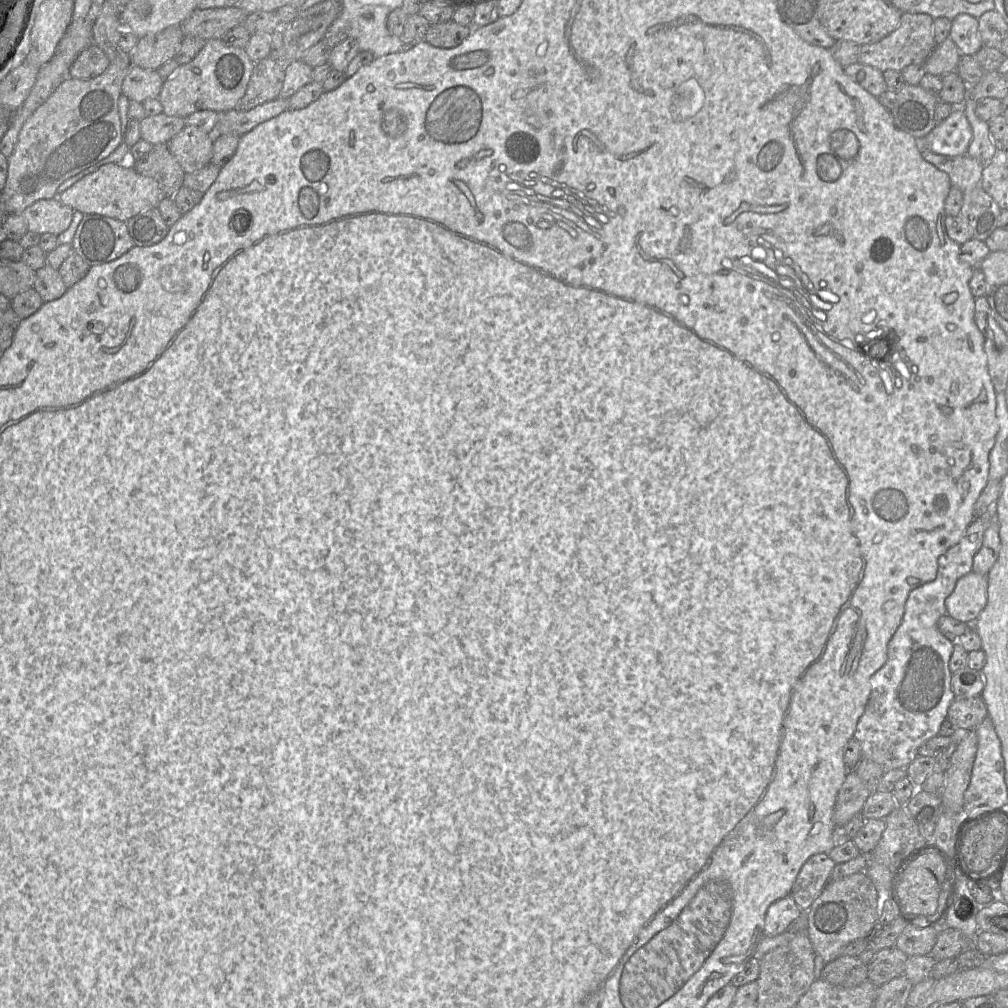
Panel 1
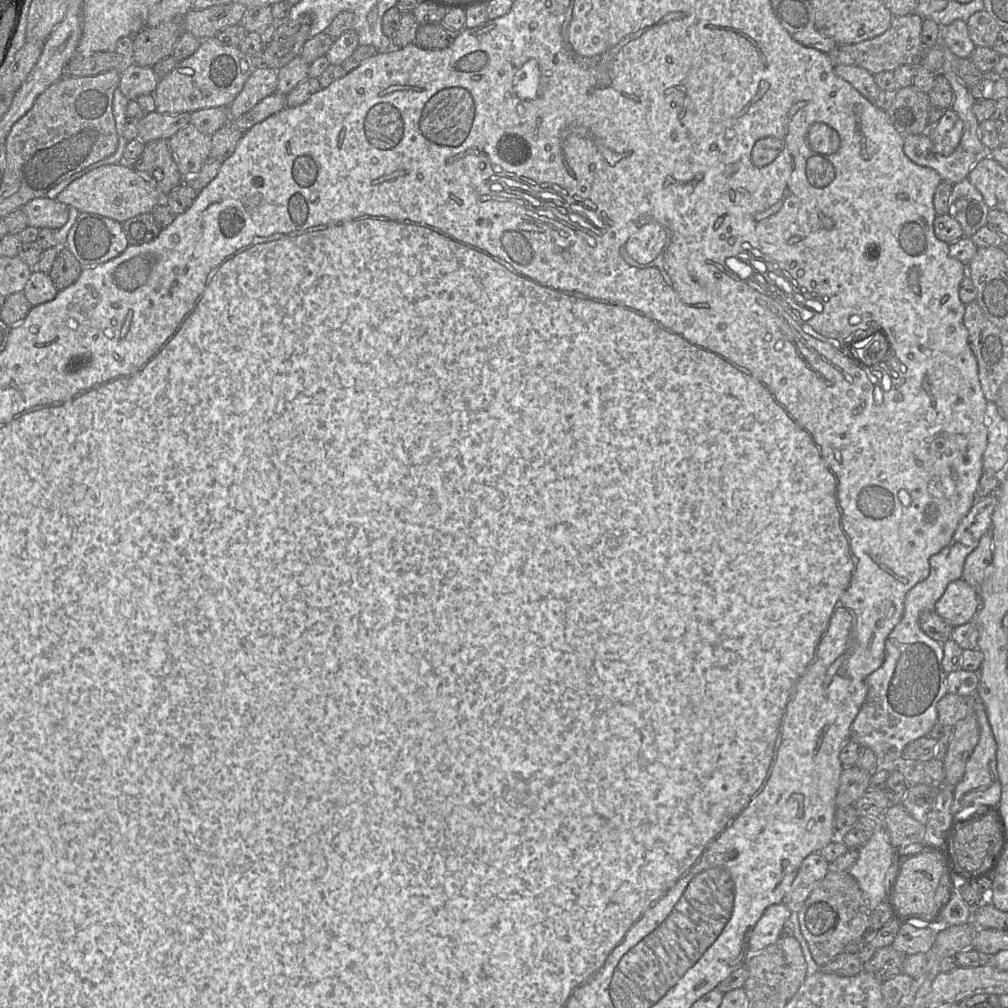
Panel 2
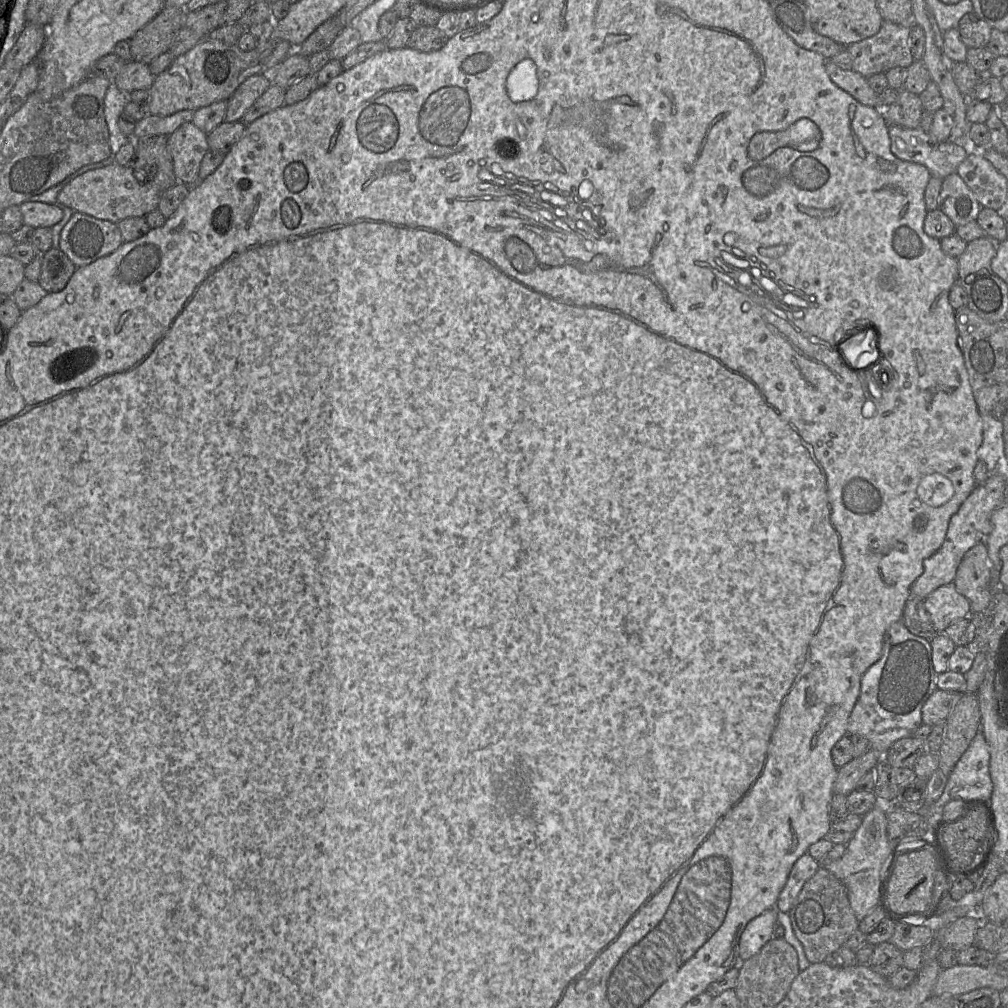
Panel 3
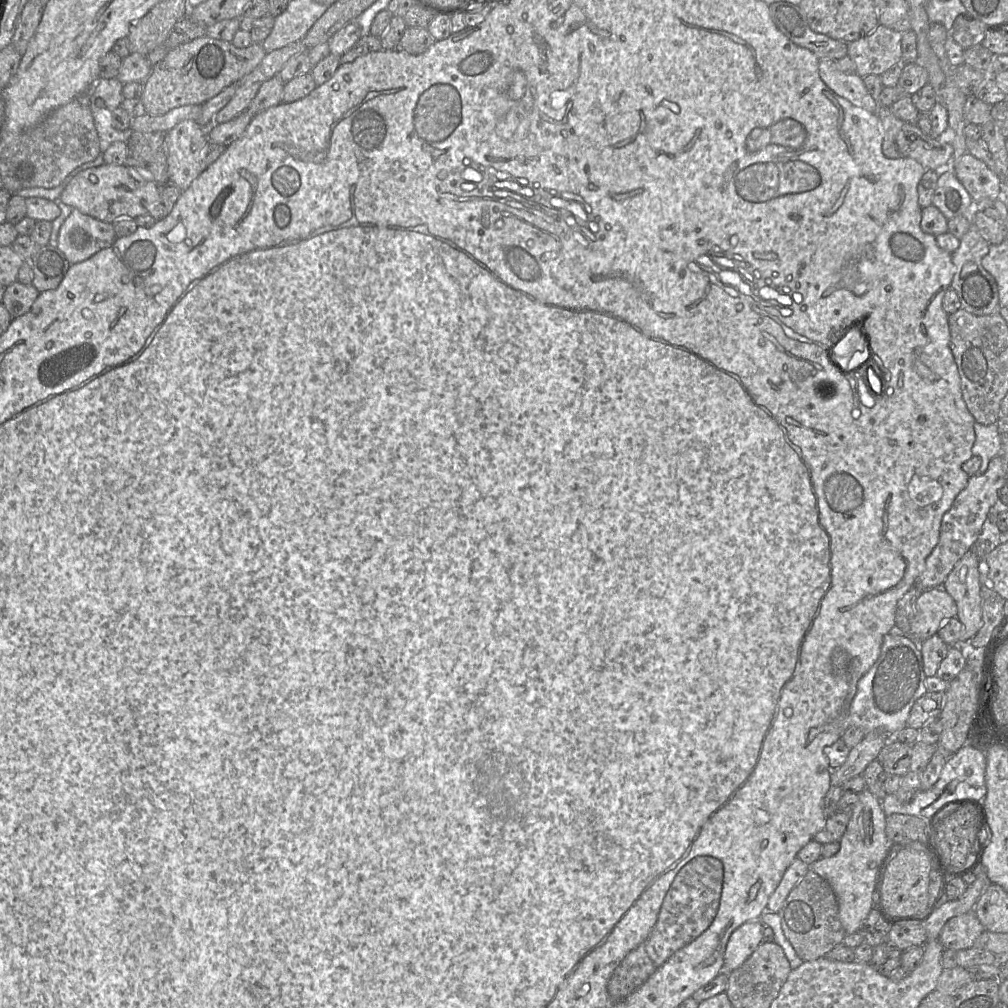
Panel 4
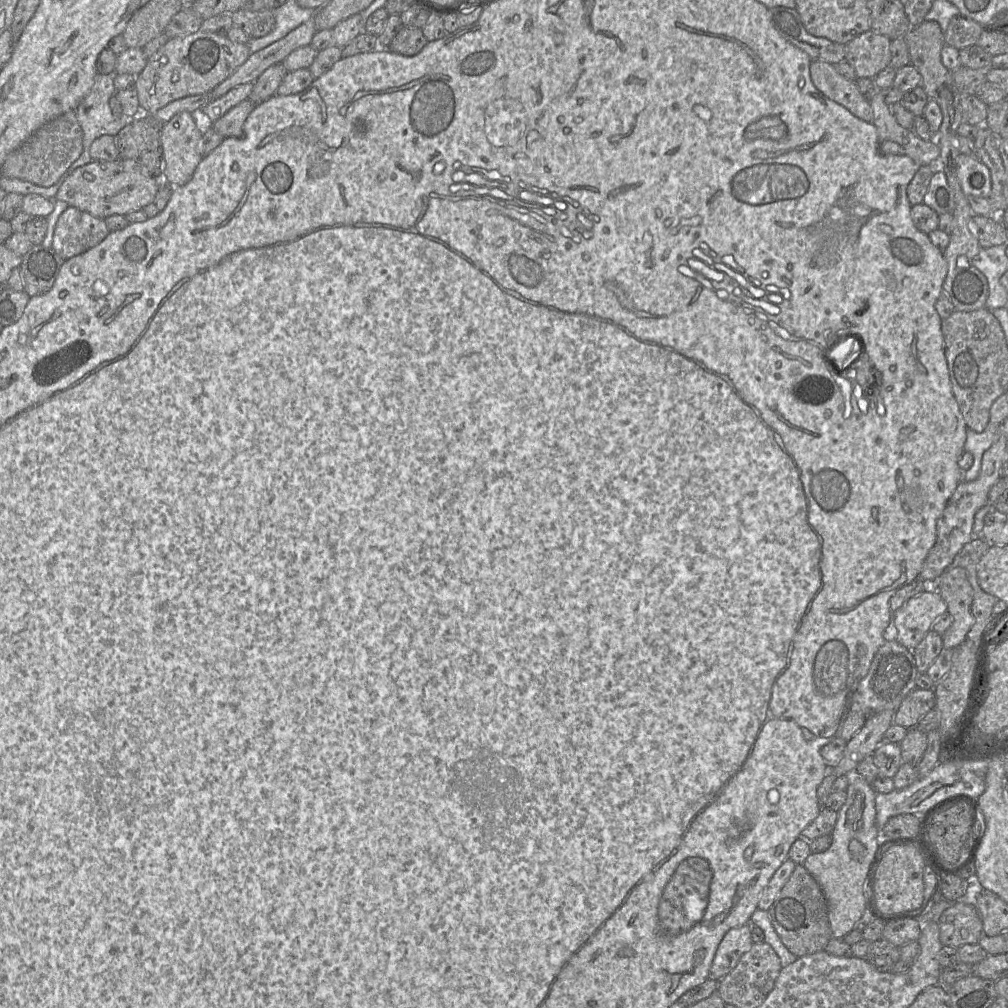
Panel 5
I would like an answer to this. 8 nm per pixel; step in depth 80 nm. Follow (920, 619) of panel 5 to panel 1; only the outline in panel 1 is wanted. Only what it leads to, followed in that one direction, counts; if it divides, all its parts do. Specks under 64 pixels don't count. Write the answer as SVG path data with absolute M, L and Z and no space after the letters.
M971 571L961 577L945 600L946 615L973 624L987 603L987 589L987 575Z

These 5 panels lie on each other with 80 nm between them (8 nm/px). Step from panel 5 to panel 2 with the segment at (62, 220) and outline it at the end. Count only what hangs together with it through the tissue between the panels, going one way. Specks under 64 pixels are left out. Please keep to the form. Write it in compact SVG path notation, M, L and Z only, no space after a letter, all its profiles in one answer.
M80 213L64 246L83 268L96 266L121 254L129 243L122 224L91 213Z

